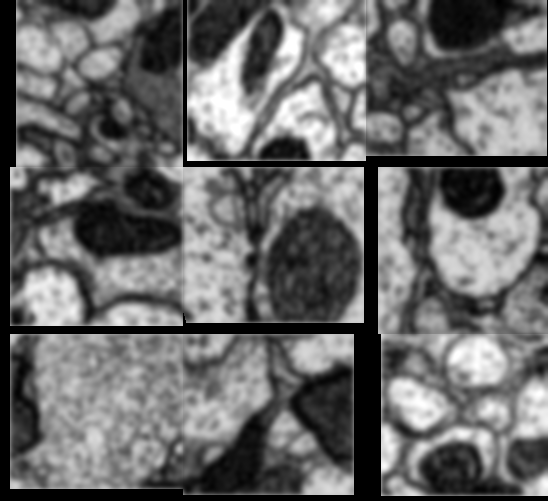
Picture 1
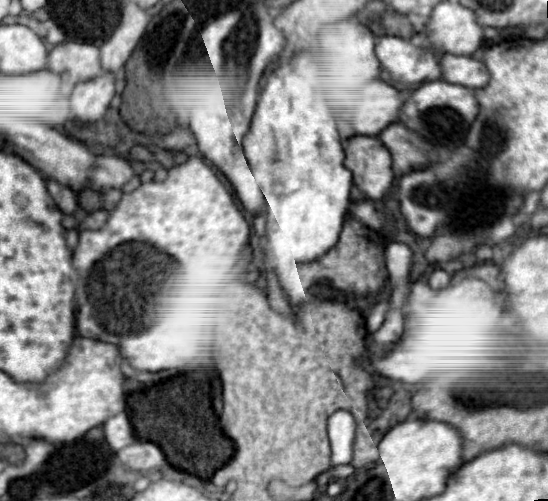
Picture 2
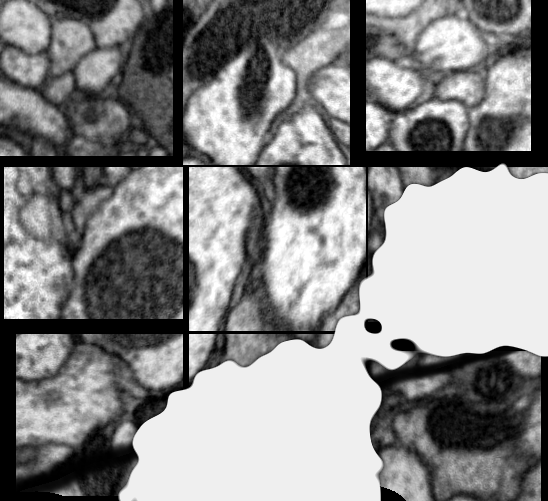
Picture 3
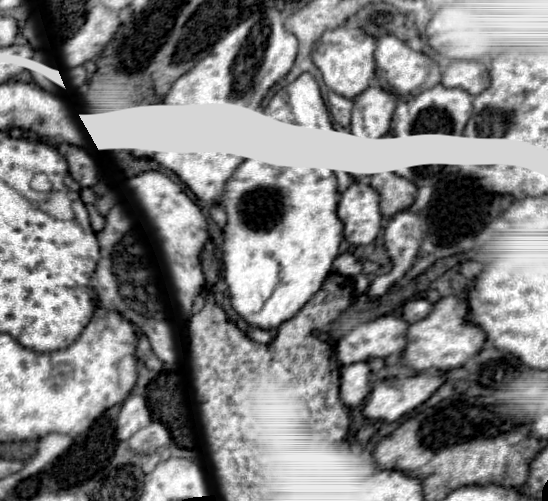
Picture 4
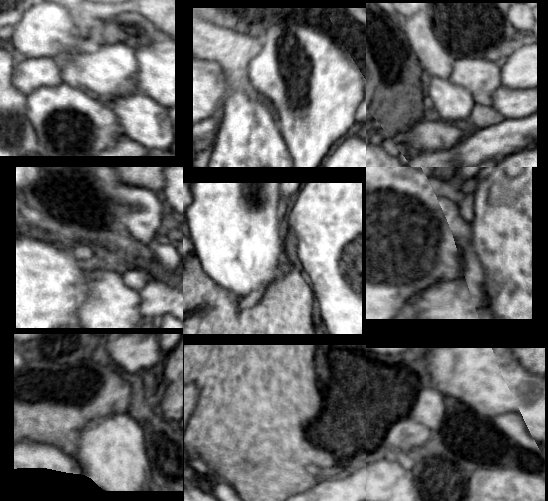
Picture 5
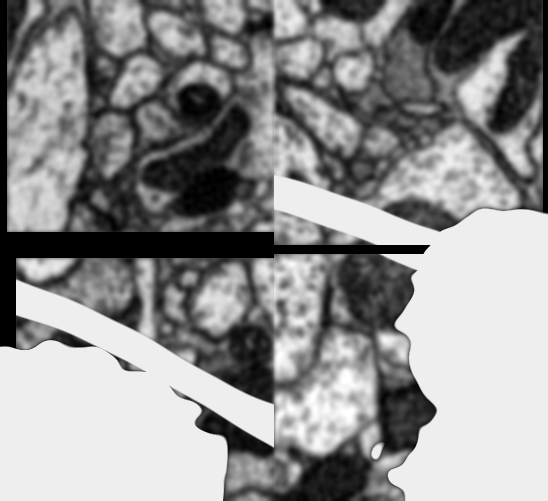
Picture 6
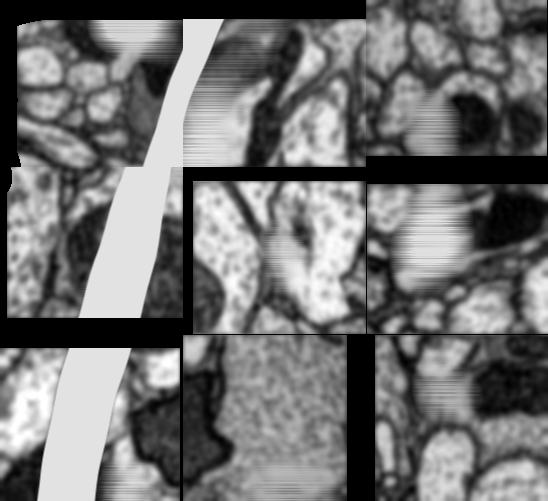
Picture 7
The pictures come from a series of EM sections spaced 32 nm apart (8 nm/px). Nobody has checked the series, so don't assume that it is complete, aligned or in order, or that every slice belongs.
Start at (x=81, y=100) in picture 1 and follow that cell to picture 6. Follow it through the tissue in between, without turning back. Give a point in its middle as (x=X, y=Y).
(x=323, y=80)

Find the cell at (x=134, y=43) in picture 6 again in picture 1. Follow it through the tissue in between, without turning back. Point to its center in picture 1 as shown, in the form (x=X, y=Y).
(x=349, y=51)

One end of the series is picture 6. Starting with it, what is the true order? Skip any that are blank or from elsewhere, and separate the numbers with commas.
6, 2, 7, 5, 4, 3, 1

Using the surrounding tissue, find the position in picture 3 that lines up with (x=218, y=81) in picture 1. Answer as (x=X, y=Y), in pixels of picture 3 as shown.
(x=218, y=99)

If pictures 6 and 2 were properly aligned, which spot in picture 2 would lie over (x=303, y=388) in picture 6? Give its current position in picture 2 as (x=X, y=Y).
(x=50, y=388)

